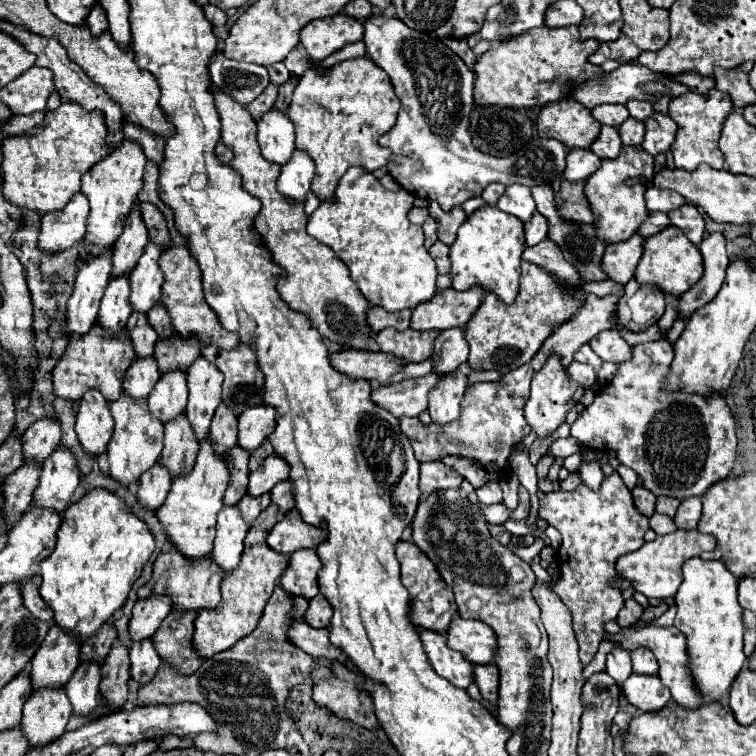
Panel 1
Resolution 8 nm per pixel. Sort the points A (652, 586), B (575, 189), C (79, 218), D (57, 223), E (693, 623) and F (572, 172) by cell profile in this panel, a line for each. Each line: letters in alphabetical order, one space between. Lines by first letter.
A
B
C D
E
F

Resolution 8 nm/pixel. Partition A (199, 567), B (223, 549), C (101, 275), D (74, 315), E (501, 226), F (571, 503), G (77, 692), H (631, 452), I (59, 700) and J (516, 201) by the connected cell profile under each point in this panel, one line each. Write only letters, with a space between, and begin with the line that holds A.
A
B
C D
E
F
G
H
I
J

